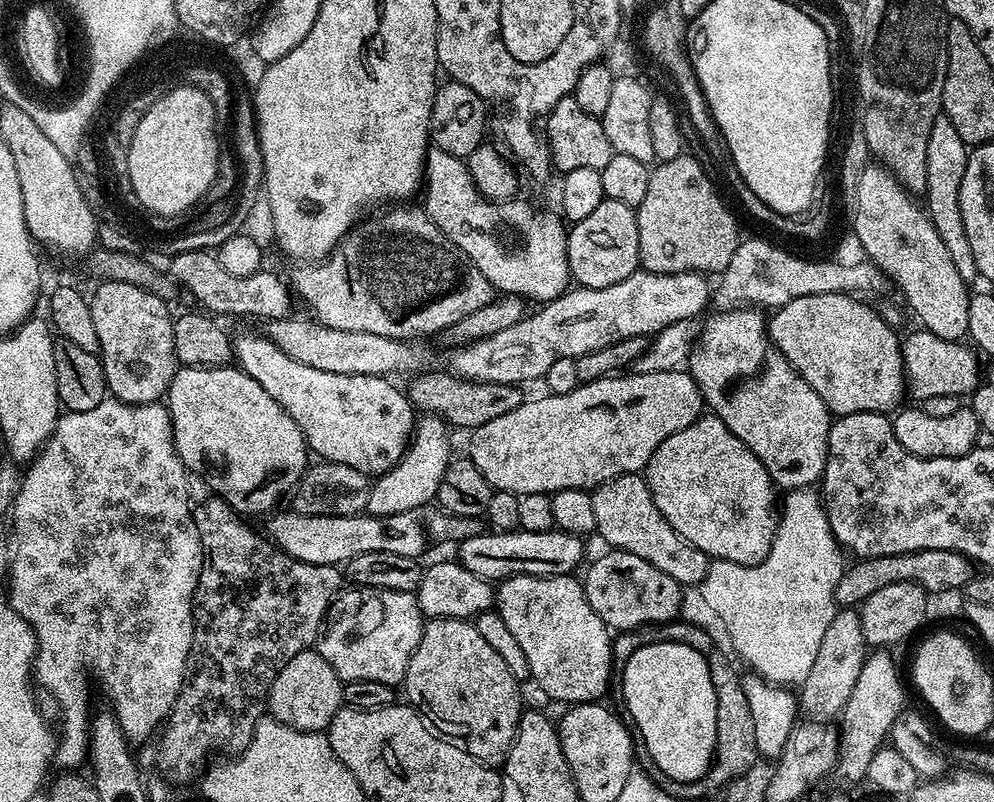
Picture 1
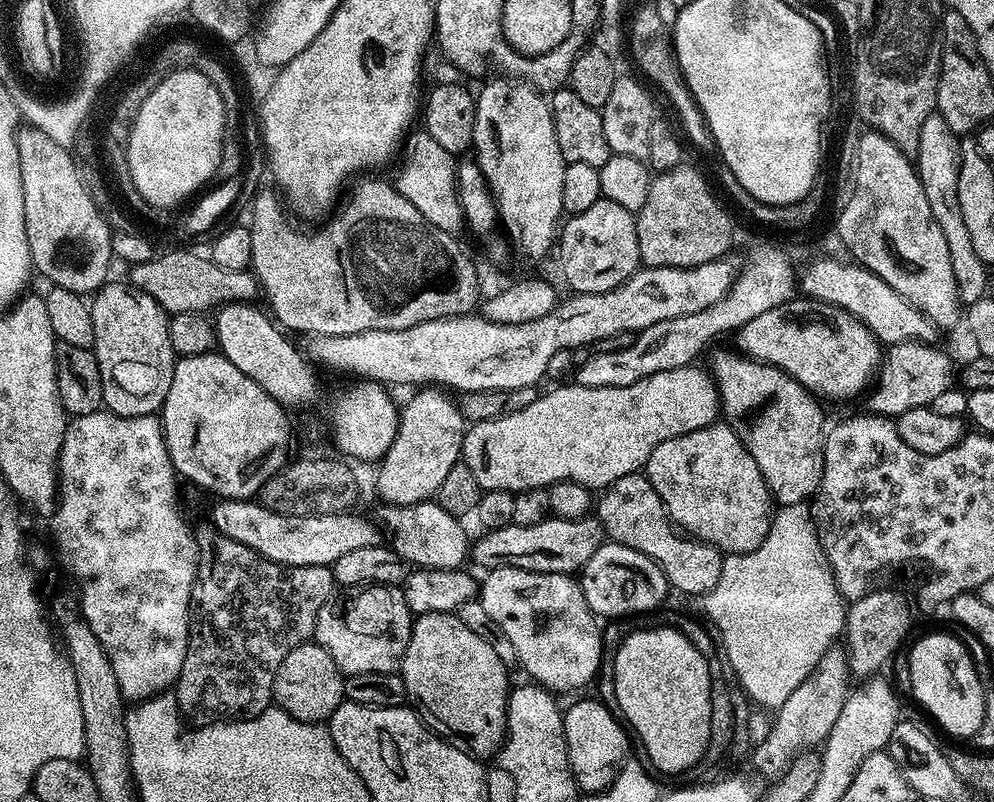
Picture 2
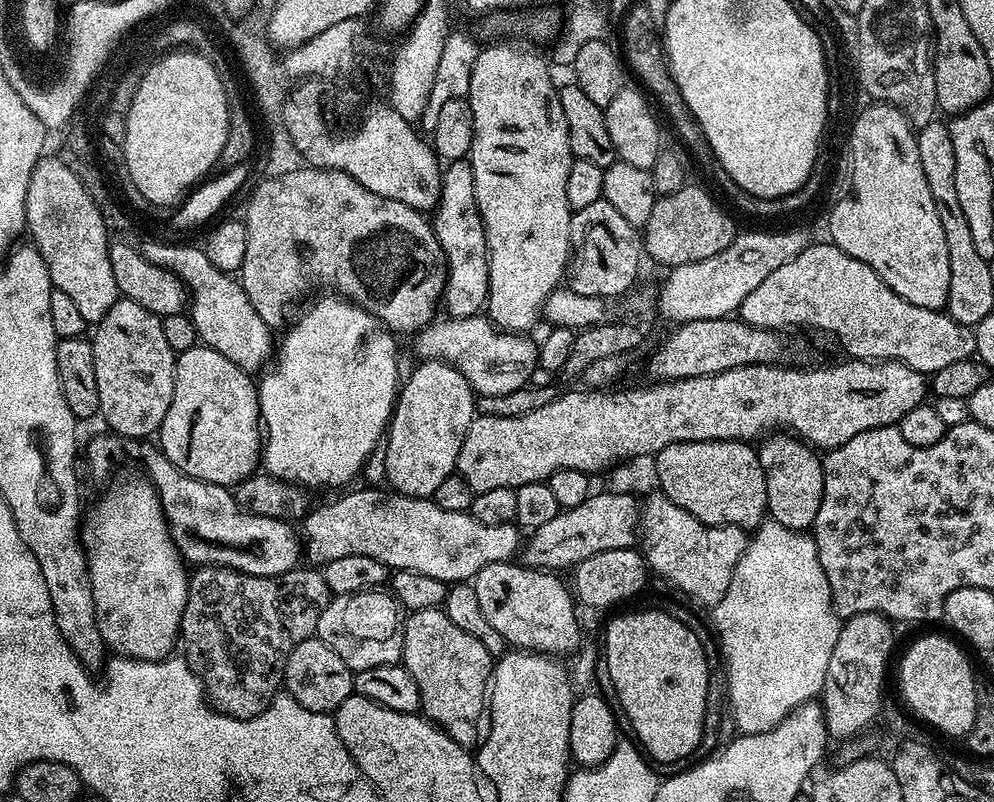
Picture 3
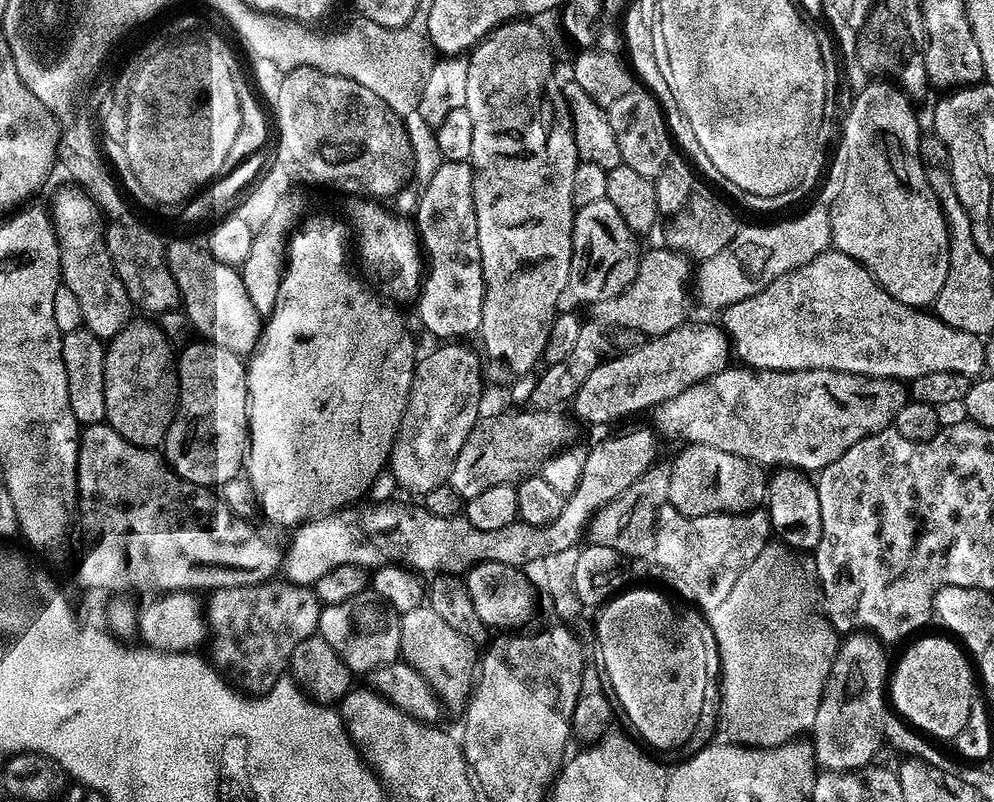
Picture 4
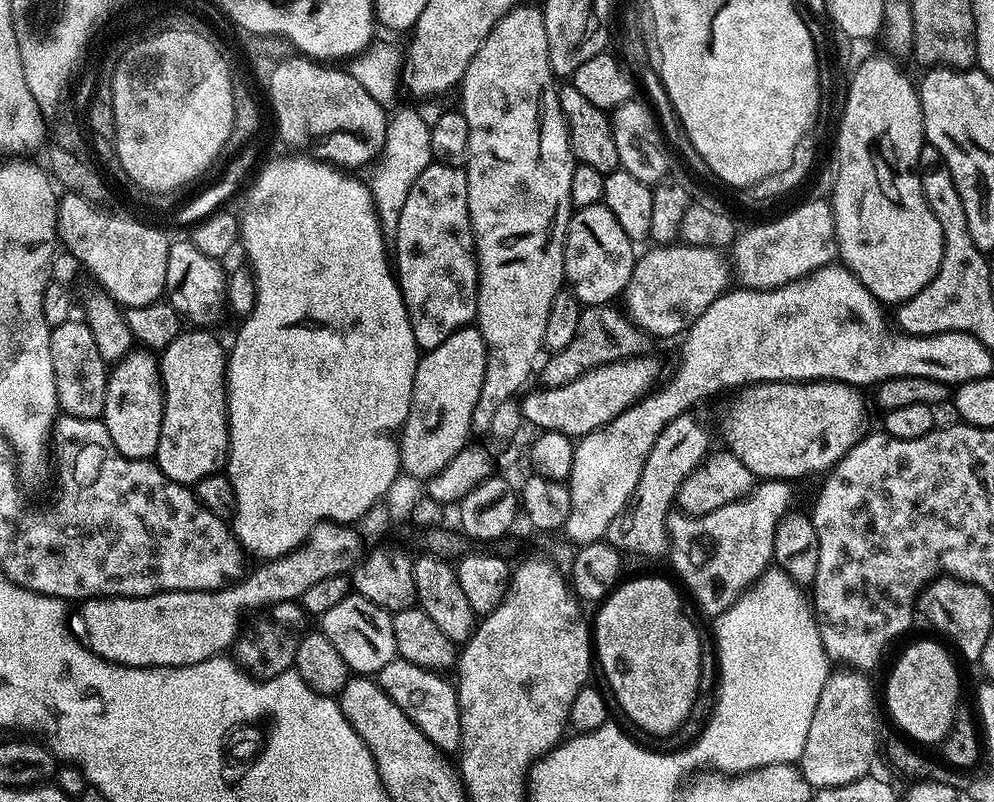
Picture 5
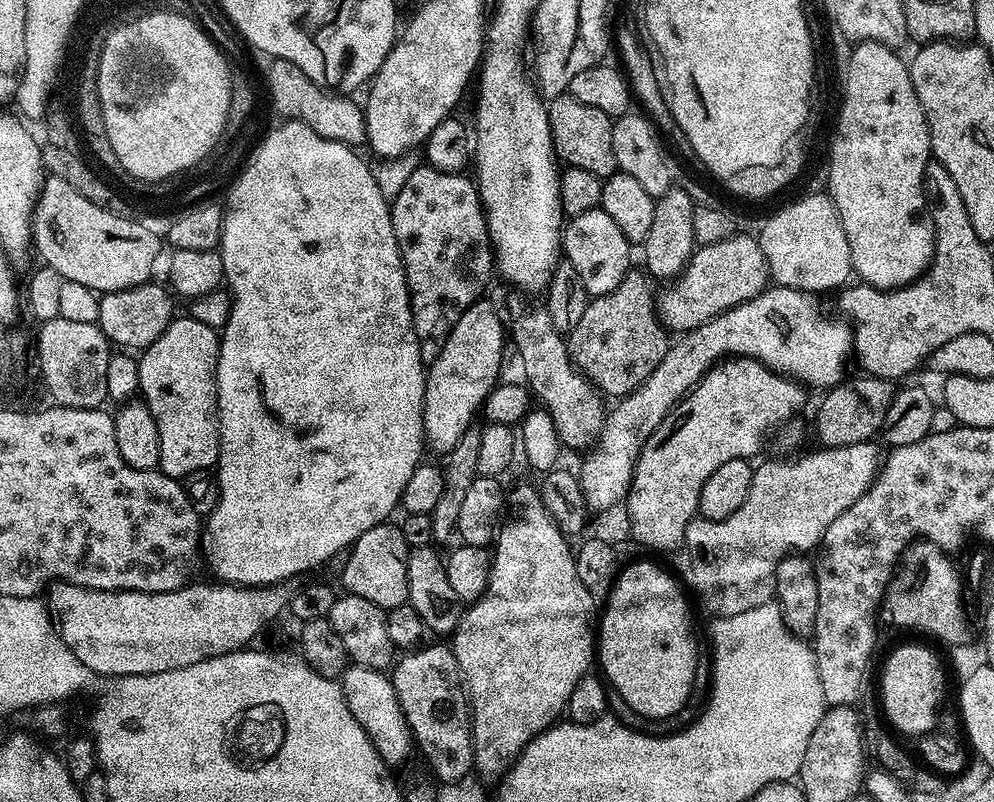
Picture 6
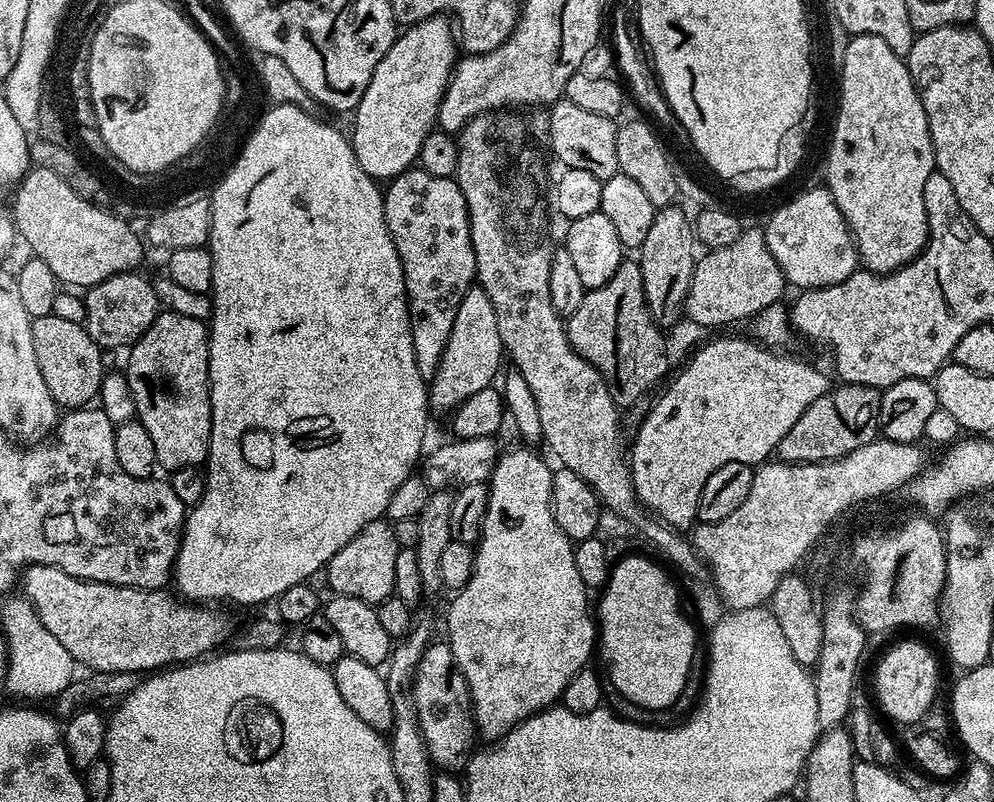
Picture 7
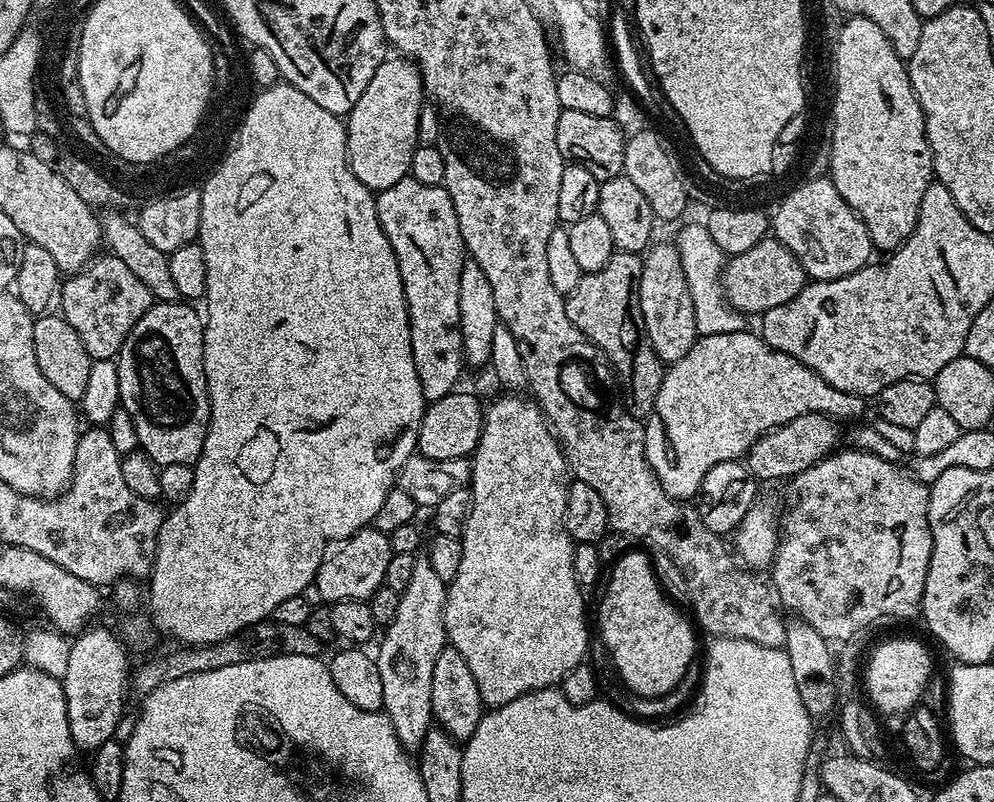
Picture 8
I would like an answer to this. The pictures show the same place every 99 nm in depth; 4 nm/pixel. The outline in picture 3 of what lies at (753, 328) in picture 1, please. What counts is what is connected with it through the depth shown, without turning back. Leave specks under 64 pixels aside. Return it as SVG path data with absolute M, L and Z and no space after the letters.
M791 434L769 435L759 445L758 451L766 478L767 515L787 528L811 529L816 522L824 489L824 465L821 457L803 440Z

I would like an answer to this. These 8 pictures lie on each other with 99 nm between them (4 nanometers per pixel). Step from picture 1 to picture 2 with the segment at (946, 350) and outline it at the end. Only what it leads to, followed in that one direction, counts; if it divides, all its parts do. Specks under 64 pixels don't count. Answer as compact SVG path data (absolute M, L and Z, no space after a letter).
M907 340L891 345L883 353L874 383L867 393L869 413L885 418L899 418L906 414L906 410L931 406L938 394L946 394L946 390L953 387L954 364L952 368L951 358L932 347L936 346Z

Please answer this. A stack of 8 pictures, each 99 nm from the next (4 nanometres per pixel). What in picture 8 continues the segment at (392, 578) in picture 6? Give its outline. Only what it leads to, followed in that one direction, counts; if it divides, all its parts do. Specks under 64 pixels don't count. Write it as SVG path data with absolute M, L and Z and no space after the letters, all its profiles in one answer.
M374 526L363 528L349 540L343 541L335 551L320 563L320 568L316 571L314 589L324 599L321 601L371 600L376 591L384 587L386 566L390 566L390 558L394 554L388 533L379 532Z

